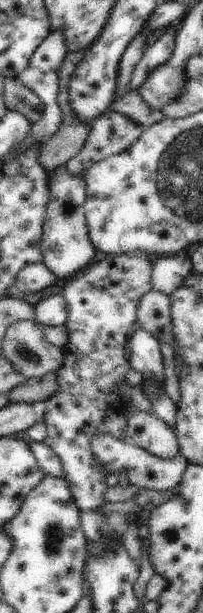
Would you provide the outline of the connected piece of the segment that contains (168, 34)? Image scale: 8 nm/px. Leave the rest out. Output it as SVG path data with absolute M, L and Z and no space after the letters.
M169 26L165 33L162 33L158 39L149 46L143 54L143 57L138 61L136 68L132 73L132 80L129 84L129 89L137 89L139 91L147 76L163 62L167 61L173 53L176 46L176 33L178 31Z

